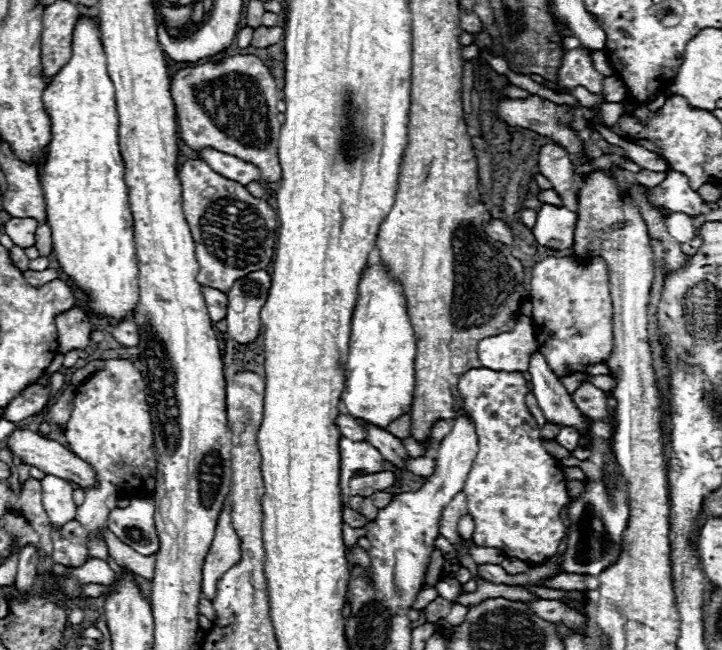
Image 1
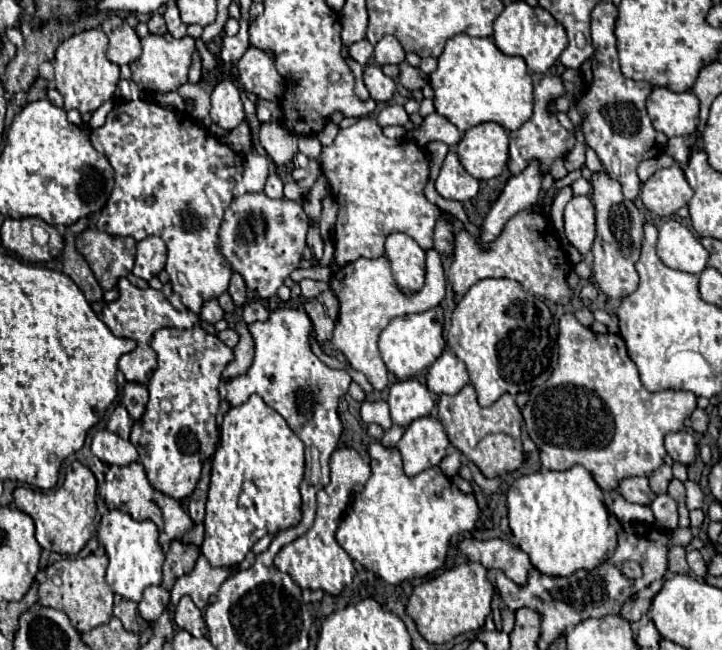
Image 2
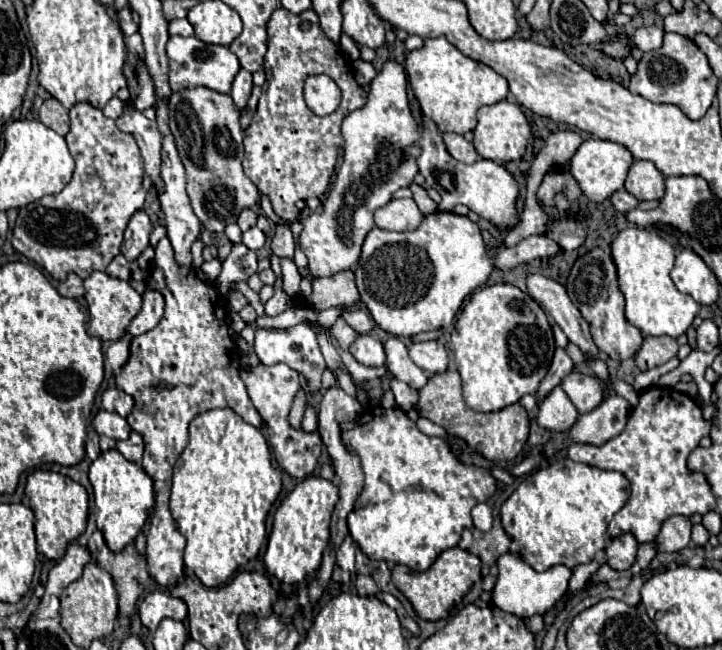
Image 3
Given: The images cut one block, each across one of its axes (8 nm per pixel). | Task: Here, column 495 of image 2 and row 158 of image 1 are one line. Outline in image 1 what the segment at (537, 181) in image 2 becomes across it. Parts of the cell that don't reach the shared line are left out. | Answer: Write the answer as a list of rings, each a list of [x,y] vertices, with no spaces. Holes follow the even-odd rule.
[[[204,148],[200,152],[202,160],[210,164],[212,170],[220,172],[222,176],[228,176],[230,180],[236,180],[240,182],[242,186],[246,186],[248,182],[262,182],[262,174],[260,170],[250,164],[250,162],[244,162],[236,156],[230,156],[230,154],[224,154],[224,152],[216,152],[216,150],[210,150],[210,148]]]

